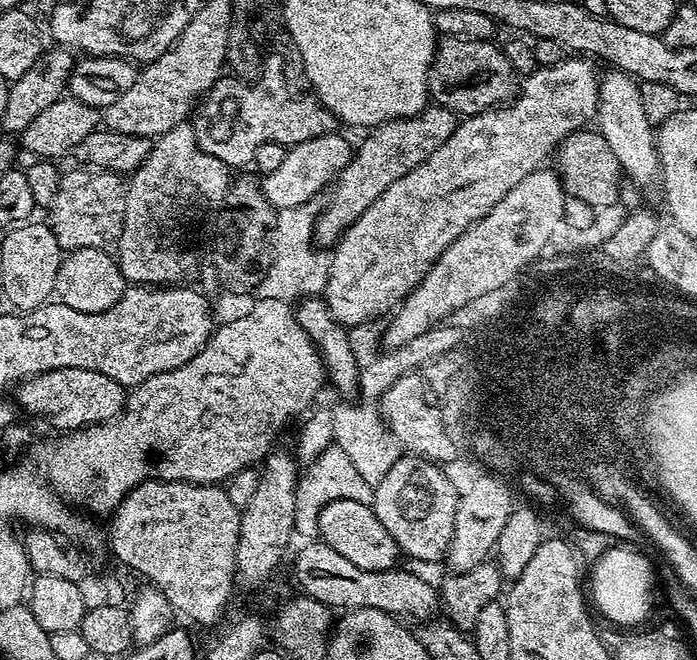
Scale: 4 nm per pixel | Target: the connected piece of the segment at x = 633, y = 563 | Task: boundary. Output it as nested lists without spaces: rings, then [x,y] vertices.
[[[616,544],[613,545],[613,548],[608,550],[606,554],[602,555],[601,558],[593,563],[592,568],[594,568],[592,572],[592,596],[590,592],[590,598],[594,600],[595,606],[598,608],[599,612],[610,622],[611,625],[614,625],[618,628],[636,628],[642,623],[650,614],[650,610],[652,608],[652,594],[654,592],[654,570],[652,568],[651,562],[640,552],[636,551],[635,547],[627,546],[624,544]]]

